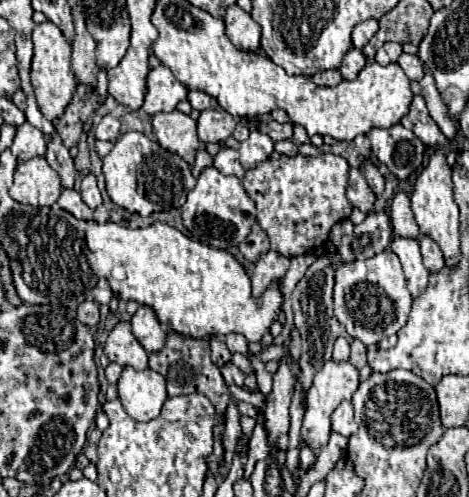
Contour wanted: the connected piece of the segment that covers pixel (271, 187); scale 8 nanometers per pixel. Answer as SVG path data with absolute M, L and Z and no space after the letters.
M320 154L318 158L308 156L276 156L266 162L262 162L258 168L248 170L244 176L244 188L250 194L250 198L256 202L258 208L258 224L266 230L270 238L270 248L280 252L286 258L294 258L300 254L306 254L308 250L316 250L328 240L330 228L336 222L342 222L350 216L352 206L346 198L348 188L348 162L342 156L336 154Z

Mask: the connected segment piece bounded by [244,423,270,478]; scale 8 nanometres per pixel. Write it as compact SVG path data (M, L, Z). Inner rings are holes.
M257 423L249 442L248 460L244 468L244 478L250 478L254 464L258 460L267 460L270 454L270 447L266 440L266 433L262 424Z

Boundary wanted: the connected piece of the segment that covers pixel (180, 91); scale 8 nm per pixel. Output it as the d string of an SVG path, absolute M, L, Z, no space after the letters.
M164 64L152 68L146 78L146 96L142 112L154 116L158 112L172 112L180 100L186 100L188 90L174 78L170 68Z

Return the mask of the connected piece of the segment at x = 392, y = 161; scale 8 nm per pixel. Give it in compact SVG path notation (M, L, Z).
M394 124L392 128L374 128L370 132L370 142L372 154L386 164L398 180L406 180L422 166L424 144L414 136L414 132L402 128L402 124Z

